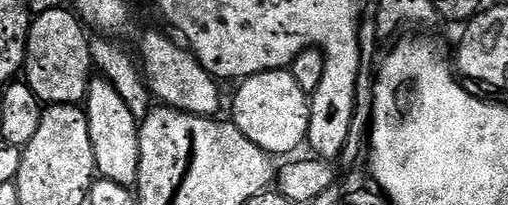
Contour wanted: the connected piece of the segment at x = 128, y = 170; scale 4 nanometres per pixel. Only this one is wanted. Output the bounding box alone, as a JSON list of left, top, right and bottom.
[83,79,139,186]

